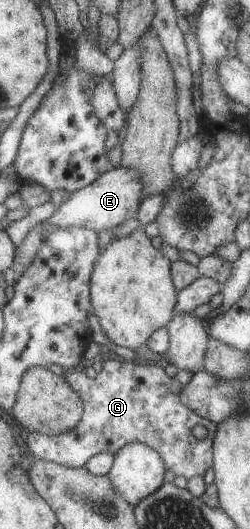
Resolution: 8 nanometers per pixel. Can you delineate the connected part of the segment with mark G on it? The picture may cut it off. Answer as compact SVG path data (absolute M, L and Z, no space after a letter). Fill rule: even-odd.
M114 359L102 362L101 372L95 378L78 369L65 374L74 391L85 401L85 415L69 432L55 436L31 432L26 443L34 459L80 467L86 466L88 461L101 453L117 454L129 443L142 442L162 454L169 471L187 480L204 476L215 464L214 444L218 424L202 417L181 400L183 385L162 367L140 365L132 359ZM196 425L206 428L202 439L192 433Z

